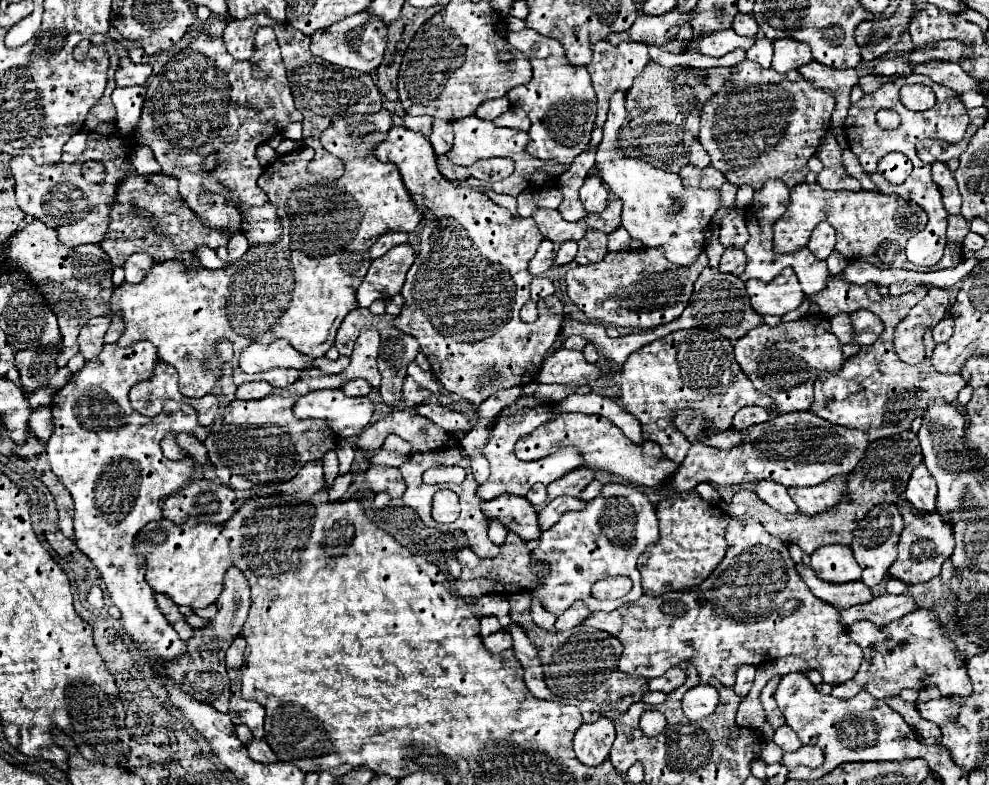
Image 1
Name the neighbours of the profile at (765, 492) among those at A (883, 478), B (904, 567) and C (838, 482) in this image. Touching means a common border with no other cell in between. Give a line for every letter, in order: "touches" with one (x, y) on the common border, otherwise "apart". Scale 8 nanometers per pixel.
A: touches (772, 507)
B: apart
C: touches (792, 500)

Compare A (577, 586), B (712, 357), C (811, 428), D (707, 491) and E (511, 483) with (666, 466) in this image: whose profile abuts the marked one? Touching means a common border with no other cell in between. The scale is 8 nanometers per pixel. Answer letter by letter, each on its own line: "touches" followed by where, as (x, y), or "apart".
A: touches (635, 485)
B: touches (661, 450)
C: touches (668, 477)
D: apart
E: touches (546, 455)

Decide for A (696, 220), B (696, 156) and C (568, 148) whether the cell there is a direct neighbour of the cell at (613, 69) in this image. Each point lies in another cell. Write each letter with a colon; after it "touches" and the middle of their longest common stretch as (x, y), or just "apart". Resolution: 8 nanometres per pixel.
A: touches (608, 104)
B: apart
C: touches (595, 94)

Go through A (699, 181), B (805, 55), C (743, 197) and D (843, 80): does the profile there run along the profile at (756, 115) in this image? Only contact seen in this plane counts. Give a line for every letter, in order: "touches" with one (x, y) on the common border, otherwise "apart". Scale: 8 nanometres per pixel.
A: touches (720, 170)
B: touches (781, 72)
C: touches (747, 185)
D: touches (824, 88)

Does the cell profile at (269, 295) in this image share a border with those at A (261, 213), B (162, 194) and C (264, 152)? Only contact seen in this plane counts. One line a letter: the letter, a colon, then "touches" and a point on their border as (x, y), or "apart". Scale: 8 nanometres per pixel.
A: touches (282, 227)
B: touches (187, 267)
C: touches (271, 163)

